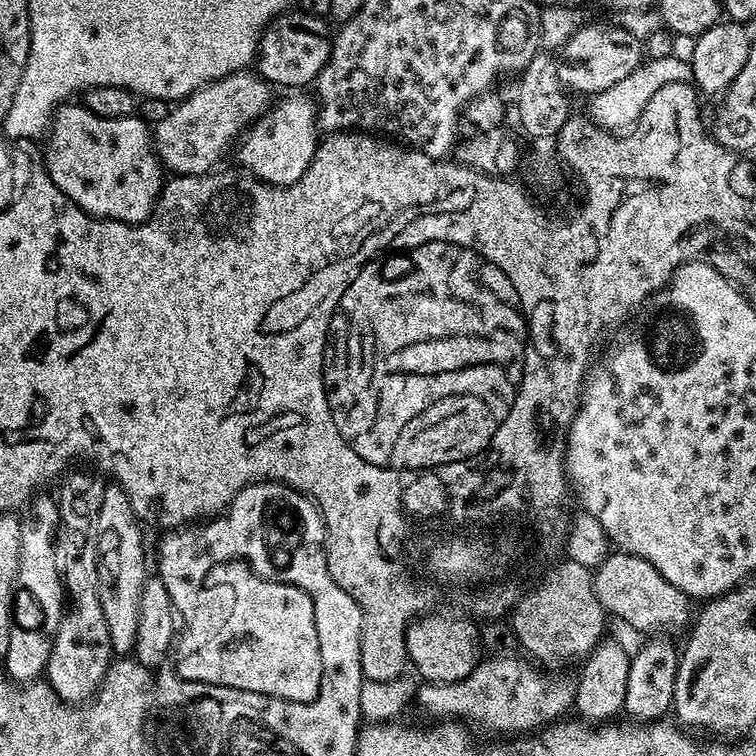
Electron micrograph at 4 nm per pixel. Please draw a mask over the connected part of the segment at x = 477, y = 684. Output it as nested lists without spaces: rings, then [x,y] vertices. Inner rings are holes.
[[[496,654],[493,660],[481,659],[475,670],[464,680],[453,684],[441,684],[439,686],[427,682],[421,683],[418,688],[418,704],[421,704],[428,712],[440,716],[436,718],[464,718],[469,716],[472,720],[481,720],[488,728],[496,732],[512,732],[508,734],[528,734],[533,730],[539,730],[553,722],[559,721],[560,716],[567,708],[571,709],[576,703],[576,680],[551,680],[543,676],[536,668],[531,668],[524,660],[515,660],[512,656]]]

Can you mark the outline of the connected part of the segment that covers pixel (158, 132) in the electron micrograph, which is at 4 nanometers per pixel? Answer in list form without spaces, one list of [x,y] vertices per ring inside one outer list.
[[[245,70],[234,76],[227,76],[215,80],[213,84],[206,84],[203,88],[193,92],[191,96],[179,101],[169,116],[164,116],[154,124],[154,151],[163,167],[169,168],[169,173],[178,176],[202,176],[205,172],[213,171],[220,160],[220,155],[228,148],[232,139],[235,141],[249,126],[256,123],[265,112],[269,111],[269,85],[259,75]]]

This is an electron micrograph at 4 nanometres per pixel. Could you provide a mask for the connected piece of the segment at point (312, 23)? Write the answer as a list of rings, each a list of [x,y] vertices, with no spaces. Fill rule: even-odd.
[[[292,10],[277,16],[260,37],[258,53],[259,75],[269,85],[281,84],[284,90],[300,90],[303,84],[311,85],[317,74],[326,66],[332,53],[333,33],[328,33],[327,19],[309,16],[303,10]]]

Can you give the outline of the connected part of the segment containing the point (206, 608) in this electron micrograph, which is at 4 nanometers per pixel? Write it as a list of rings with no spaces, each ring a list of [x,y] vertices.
[[[227,560],[225,564],[216,564],[208,572],[207,586],[196,595],[196,605],[192,615],[187,617],[188,629],[179,637],[174,648],[176,667],[174,672],[181,680],[193,680],[198,683],[213,684],[218,687],[233,687],[234,690],[253,691],[254,694],[270,695],[274,698],[292,700],[294,703],[309,704],[320,693],[322,682],[322,650],[318,646],[318,626],[314,622],[314,602],[312,596],[306,594],[298,586],[283,584],[277,580],[267,580],[253,570],[252,565],[243,560]]]

